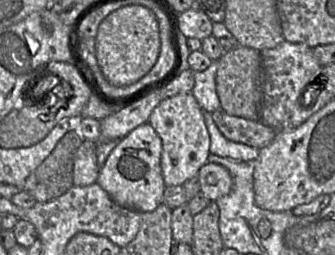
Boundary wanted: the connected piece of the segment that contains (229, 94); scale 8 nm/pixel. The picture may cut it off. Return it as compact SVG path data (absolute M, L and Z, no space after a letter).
M235 46L224 53L218 62L216 90L221 108L228 115L259 121L262 102L262 64L258 50Z

